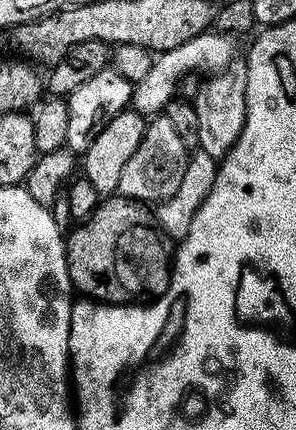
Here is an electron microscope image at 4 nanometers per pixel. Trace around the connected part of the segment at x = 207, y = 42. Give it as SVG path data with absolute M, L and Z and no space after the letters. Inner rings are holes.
M210 31L200 33L195 39L188 40L187 43L172 48L171 51L158 54L153 60L151 70L147 71L146 78L134 84L130 101L133 111L144 117L158 116L161 112L164 112L167 103L174 100L178 82L183 77L198 73L207 75L220 73L236 58L237 54L235 54L233 41L234 38L230 34Z

